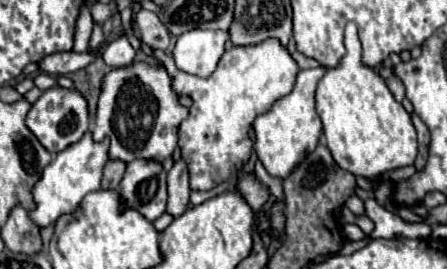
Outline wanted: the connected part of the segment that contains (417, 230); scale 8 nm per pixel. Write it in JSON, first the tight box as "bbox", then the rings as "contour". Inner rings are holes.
{"bbox":[365,198,431,238],"contour":[[[375,198],[365,200],[365,212],[375,222],[371,238],[427,238],[431,226],[423,222],[405,222],[377,204]]]}

